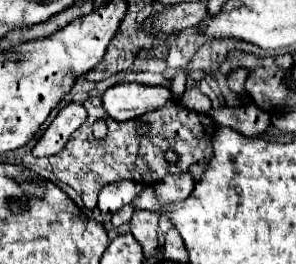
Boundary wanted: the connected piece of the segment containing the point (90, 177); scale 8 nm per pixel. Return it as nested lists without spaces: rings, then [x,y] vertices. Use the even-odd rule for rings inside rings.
[[[89,97],[83,105],[87,109],[87,123],[83,123],[71,135],[67,147],[61,153],[53,155],[49,161],[53,165],[53,175],[61,183],[71,185],[81,195],[87,209],[95,209],[97,195],[107,183],[131,179],[137,183],[151,185],[161,181],[169,173],[185,173],[193,163],[213,157],[211,139],[213,139],[213,133],[217,131],[217,125],[209,115],[187,109],[177,99],[169,99],[167,105],[145,113],[139,121],[123,121],[123,123],[113,121],[105,113],[99,97]],[[97,119],[105,119],[109,125],[109,133],[105,141],[97,141],[91,133],[91,123]],[[167,149],[173,149],[179,155],[181,161],[177,165],[165,163]]]

